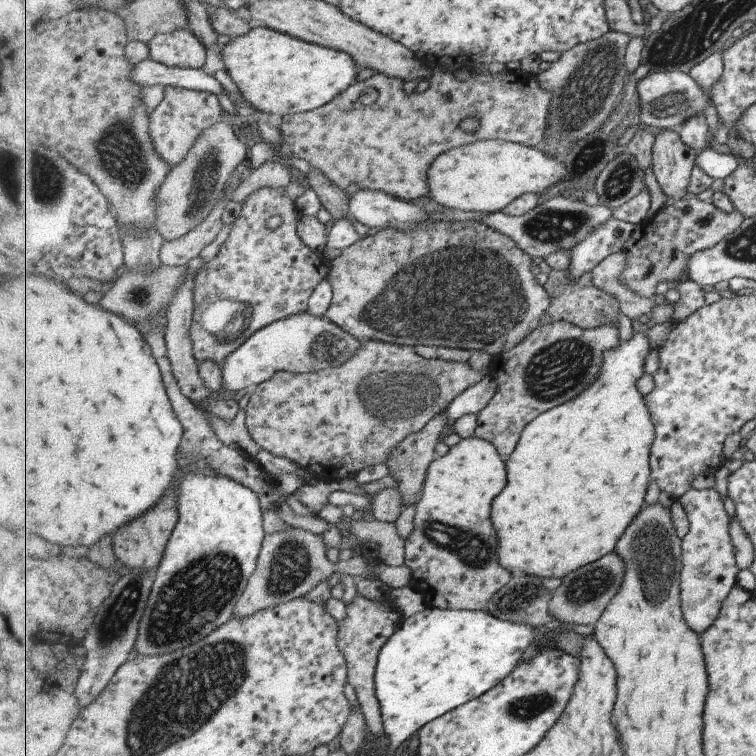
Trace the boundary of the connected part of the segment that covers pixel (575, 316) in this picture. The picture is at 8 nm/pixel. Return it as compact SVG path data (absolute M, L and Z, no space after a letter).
M552 270L549 272L547 282L544 287L552 297L551 306L546 312L542 325L555 321L566 320L573 324L579 325L581 328L591 329L605 326L605 324L617 323L621 316L621 305L615 296L607 294L605 290L593 286L591 280L592 272L587 272L577 280L571 280L571 272L567 270Z

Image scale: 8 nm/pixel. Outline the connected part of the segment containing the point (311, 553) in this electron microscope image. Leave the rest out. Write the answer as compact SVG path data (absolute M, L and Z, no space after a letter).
M284 527L284 531L267 534L263 538L261 554L257 558L254 576L247 585L247 590L239 599L237 606L235 606L234 618L247 620L257 614L257 612L269 610L269 608L277 608L281 604L297 600L297 598L303 597L307 592L311 592L322 580L328 580L335 572L348 573L355 576L356 579L369 576L373 572L379 580L390 588L411 587L414 584L413 572L407 564L389 566L383 560L377 562L377 564L370 564L362 556L351 557L333 564L327 559L321 534L308 533L295 527Z

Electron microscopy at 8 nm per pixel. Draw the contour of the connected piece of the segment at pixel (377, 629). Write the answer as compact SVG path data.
M360 594L346 606L345 618L338 621L339 648L346 656L348 666L348 684L356 693L358 702L363 706L363 714L367 718L370 733L379 738L385 733L383 728L382 707L376 692L375 668L378 667L378 655L387 641L394 635L394 630L400 625L403 617L390 605L387 599L382 601L369 600Z

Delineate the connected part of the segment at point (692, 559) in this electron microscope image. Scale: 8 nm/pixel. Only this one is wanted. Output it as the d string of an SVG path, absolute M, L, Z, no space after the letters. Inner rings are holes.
M714 486L704 489L690 489L677 499L689 518L689 532L682 538L682 604L687 624L700 634L709 630L719 613L723 602L737 585L741 568L733 546L730 522L723 499Z

